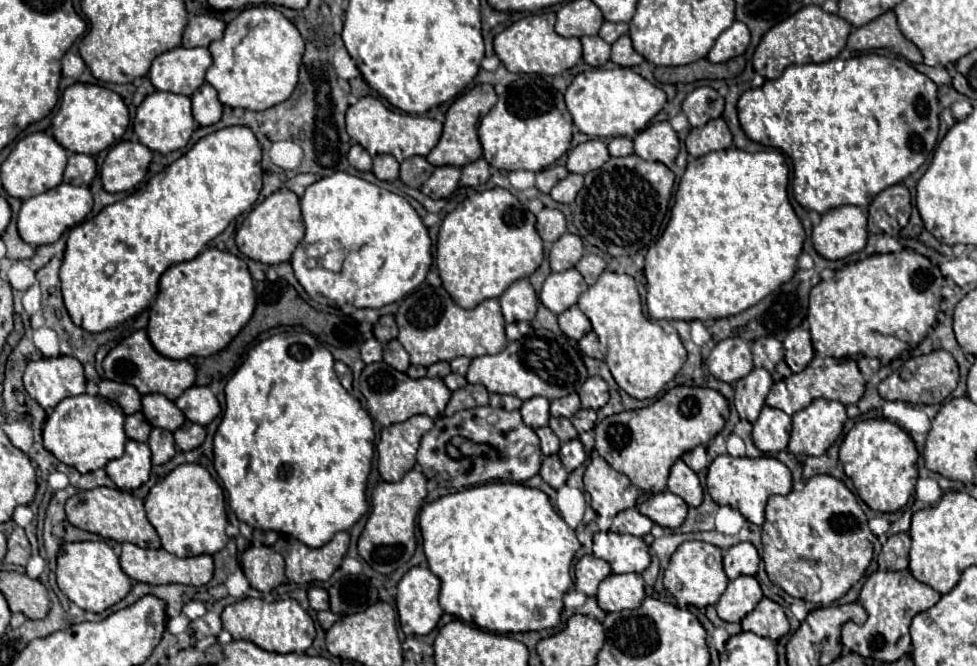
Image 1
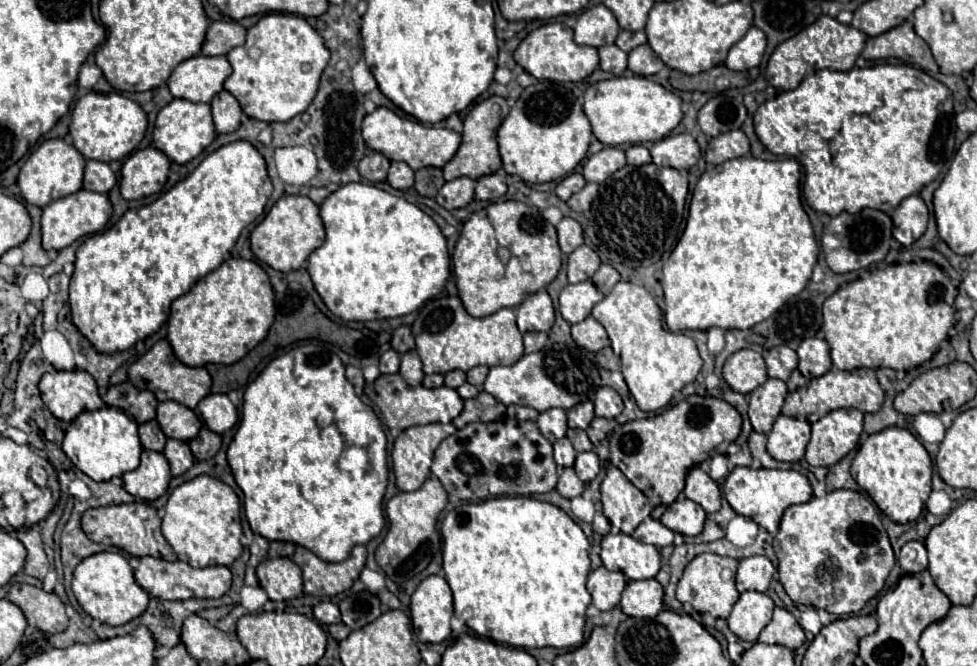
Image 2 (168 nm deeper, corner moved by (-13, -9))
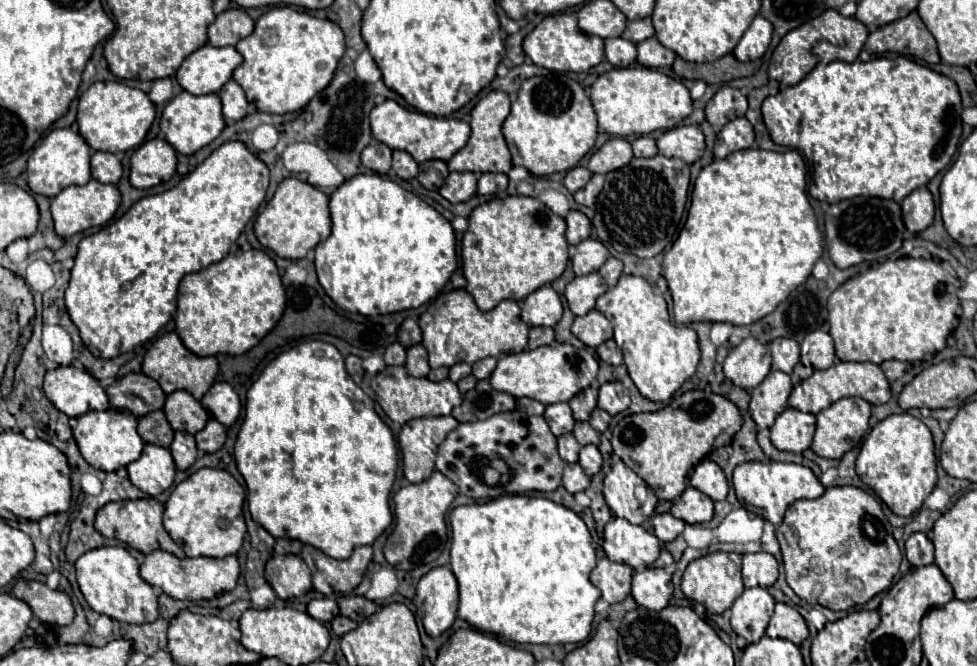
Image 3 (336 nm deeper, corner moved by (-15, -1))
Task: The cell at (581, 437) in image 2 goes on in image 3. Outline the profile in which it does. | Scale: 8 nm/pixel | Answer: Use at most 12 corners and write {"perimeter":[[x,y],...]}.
{"perimeter":[[578,421],[574,437],[580,445],[600,445],[590,423]]}

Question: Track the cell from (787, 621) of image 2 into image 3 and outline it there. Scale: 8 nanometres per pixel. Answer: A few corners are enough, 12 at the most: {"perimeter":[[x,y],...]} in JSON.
{"perimeter":[[776,603],[766,635],[800,645],[808,637],[804,617]]}

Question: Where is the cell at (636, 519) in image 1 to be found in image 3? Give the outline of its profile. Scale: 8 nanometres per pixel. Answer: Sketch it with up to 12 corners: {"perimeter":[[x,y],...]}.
{"perimeter":[[670,513],[650,519],[654,535],[674,541],[686,527],[682,519]]}

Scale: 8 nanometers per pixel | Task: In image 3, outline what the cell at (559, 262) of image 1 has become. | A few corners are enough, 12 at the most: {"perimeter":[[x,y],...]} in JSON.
{"perimeter":[[598,239],[576,245],[572,267],[580,277],[598,271],[608,249]]}

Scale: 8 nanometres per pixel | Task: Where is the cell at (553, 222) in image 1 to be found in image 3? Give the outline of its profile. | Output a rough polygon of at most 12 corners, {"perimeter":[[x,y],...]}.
{"perimeter":[[570,211],[566,239],[570,245],[590,237],[592,223],[582,211]]}

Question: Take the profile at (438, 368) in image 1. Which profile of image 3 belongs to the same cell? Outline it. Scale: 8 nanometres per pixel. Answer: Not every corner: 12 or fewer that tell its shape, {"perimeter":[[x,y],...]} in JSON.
{"perimeter":[[470,363],[450,367],[450,381],[458,381],[472,373]]}

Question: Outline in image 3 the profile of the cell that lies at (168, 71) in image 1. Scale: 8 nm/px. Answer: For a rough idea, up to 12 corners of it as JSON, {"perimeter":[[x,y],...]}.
{"perimeter":[[204,45],[184,59],[176,79],[192,95],[216,93],[242,55]]}

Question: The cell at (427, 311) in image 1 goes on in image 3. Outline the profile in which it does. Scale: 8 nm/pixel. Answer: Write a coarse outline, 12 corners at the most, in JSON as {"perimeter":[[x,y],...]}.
{"perimeter":[[466,289],[420,315],[430,367],[520,353],[516,301],[482,313]]}

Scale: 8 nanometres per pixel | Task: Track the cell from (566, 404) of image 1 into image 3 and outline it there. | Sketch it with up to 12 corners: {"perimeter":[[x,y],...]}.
{"perimeter":[[596,385],[570,399],[576,421],[588,421],[598,403]]}

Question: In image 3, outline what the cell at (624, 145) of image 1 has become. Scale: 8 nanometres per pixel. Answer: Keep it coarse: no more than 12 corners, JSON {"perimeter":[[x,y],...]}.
{"perimeter":[[648,135],[632,141],[634,157],[654,157],[656,141]]}

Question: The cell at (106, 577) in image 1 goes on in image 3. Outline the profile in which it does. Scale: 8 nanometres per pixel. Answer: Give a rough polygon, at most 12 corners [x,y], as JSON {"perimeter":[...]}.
{"perimeter":[[98,547],[76,561],[96,613],[154,623],[158,597],[124,547]]}

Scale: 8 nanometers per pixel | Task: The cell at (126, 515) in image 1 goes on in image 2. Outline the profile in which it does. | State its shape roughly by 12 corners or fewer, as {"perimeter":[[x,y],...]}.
{"perimeter":[[148,503],[88,509],[88,539],[174,561]]}

